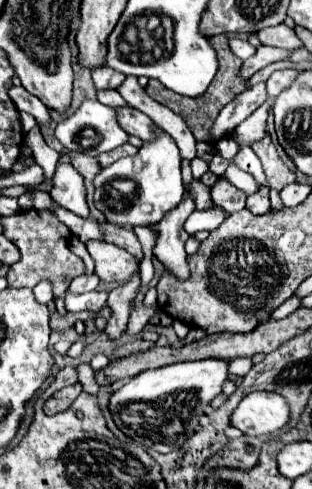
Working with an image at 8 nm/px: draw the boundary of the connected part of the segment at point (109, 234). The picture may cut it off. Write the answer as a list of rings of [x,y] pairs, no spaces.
[[[98,222],[98,226],[102,228],[104,232],[104,240],[106,242],[112,242],[124,250],[128,250],[130,254],[134,254],[134,258],[142,260],[142,248],[140,248],[140,242],[136,238],[136,234],[124,226],[116,226],[116,224],[110,224],[110,222]]]

